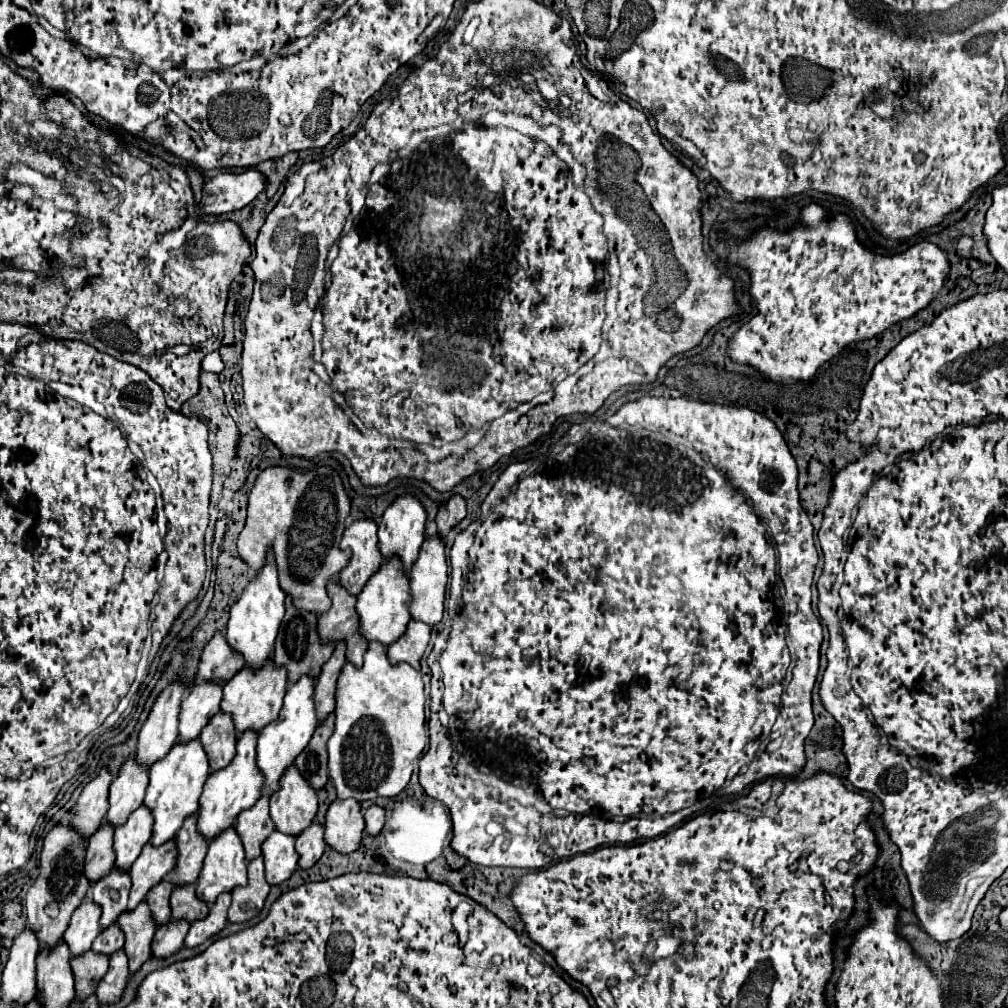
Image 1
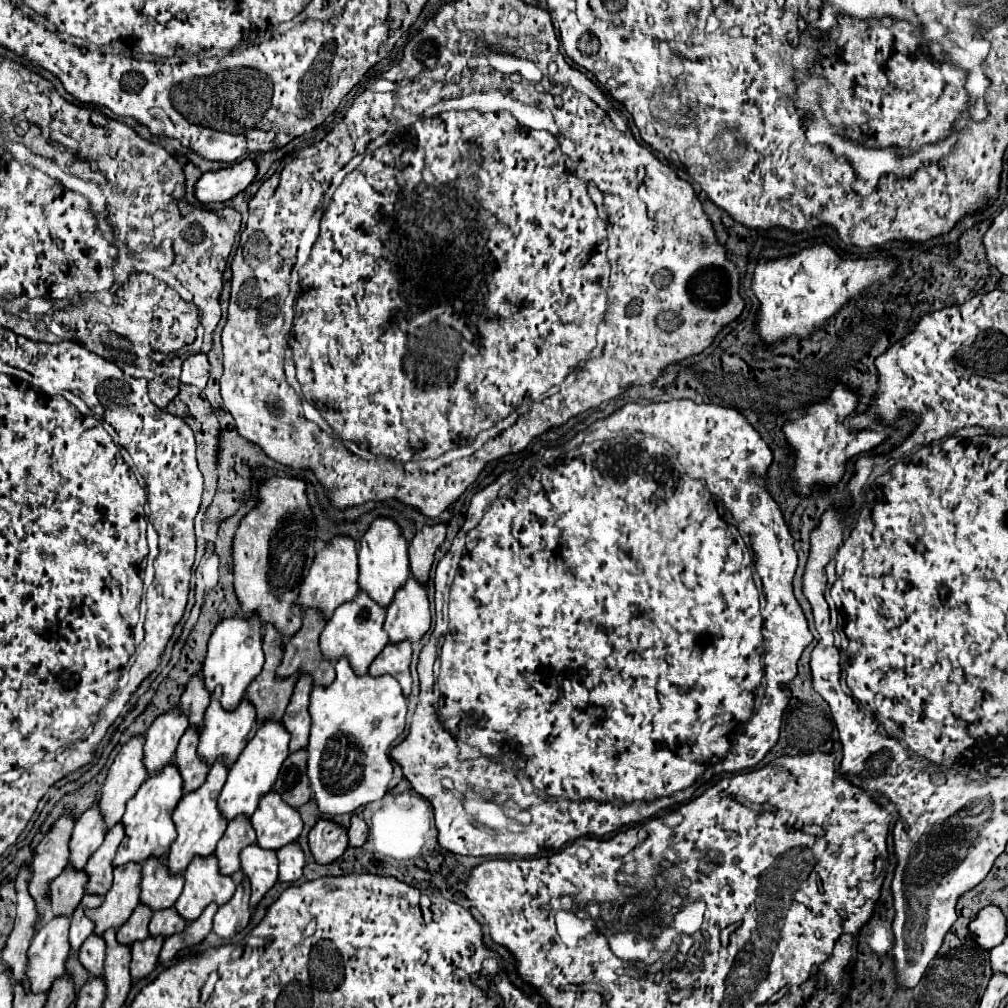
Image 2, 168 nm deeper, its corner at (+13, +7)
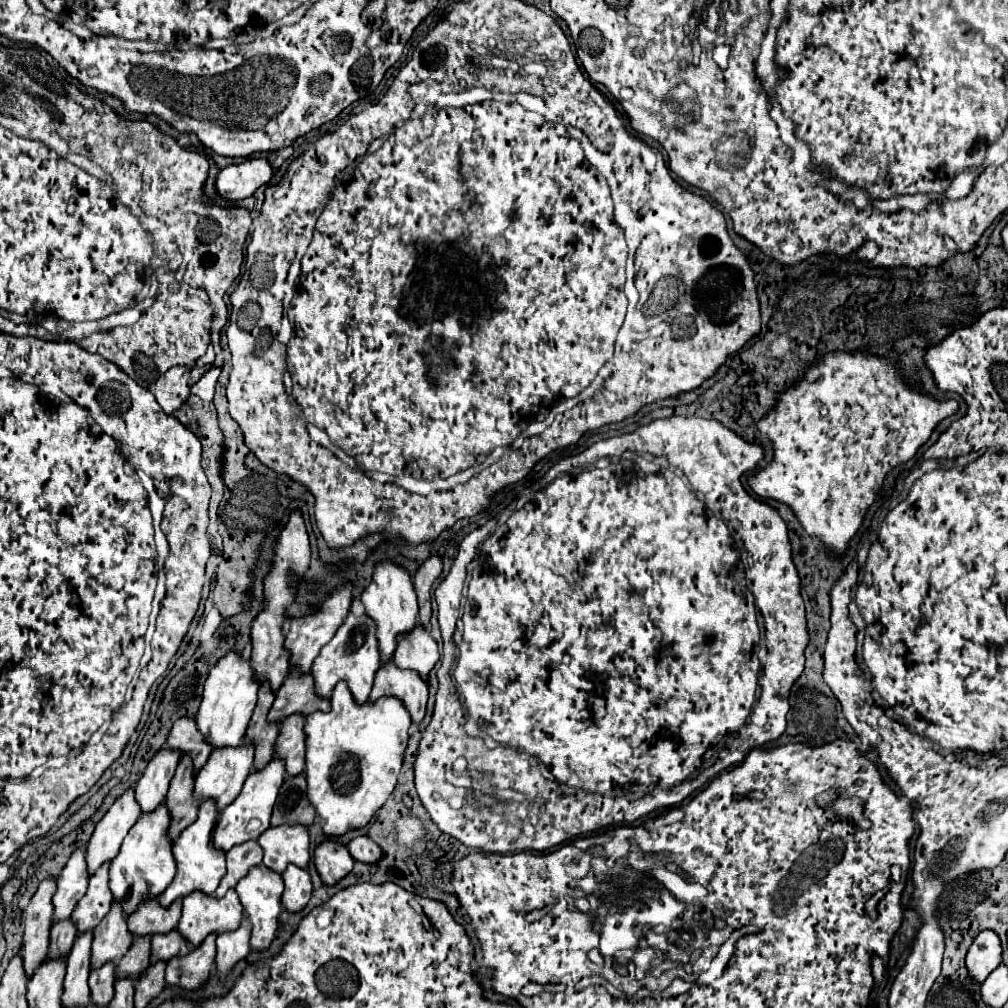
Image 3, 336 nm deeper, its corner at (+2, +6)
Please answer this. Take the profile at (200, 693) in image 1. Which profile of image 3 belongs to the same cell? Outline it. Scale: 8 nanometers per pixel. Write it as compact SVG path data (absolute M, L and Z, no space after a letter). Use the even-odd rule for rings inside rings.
M166 747L160 749L152 757L144 775L140 777L140 781L134 787L136 803L140 805L142 813L152 813L158 805L164 803L168 783L174 777L178 761L180 761L178 755L170 755L170 751L166 751Z

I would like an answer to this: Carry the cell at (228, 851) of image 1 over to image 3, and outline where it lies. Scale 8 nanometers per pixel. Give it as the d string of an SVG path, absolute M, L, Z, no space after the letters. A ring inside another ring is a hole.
M234 889L226 893L222 899L214 899L214 895L202 895L194 891L182 901L182 917L178 923L178 933L198 947L208 935L230 933L240 927L242 921L242 905L238 903L238 895Z

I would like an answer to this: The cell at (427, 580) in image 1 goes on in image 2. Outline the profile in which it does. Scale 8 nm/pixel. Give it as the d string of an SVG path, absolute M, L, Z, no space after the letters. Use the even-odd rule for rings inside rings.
M409 578L397 592L393 602L387 608L385 630L391 642L401 642L409 638L417 642L431 626L431 610L429 610L429 594L427 584L417 578Z

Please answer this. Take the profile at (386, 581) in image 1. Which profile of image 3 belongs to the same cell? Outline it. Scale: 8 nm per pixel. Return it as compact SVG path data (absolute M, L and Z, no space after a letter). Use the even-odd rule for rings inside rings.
M350 613L346 617L346 621L342 623L342 627L332 637L332 641L326 643L326 647L322 647L320 655L314 659L310 673L314 677L314 689L316 689L318 697L322 697L322 699L330 697L334 685L338 681L346 681L354 701L358 705L364 705L368 701L378 667L380 667L380 659L378 659L378 641L376 641L376 633L374 633L374 621L370 621L368 615L354 617Z

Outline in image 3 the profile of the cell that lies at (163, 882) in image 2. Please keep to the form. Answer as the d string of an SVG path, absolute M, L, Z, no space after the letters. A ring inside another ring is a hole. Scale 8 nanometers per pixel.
M182 901L178 903L172 903L168 909L160 907L160 903L146 903L146 907L142 907L142 911L138 911L138 915L130 915L128 919L128 931L132 933L132 937L146 937L146 935L158 935L158 933L168 933L172 929L176 929L178 925L178 919L180 919L180 905Z

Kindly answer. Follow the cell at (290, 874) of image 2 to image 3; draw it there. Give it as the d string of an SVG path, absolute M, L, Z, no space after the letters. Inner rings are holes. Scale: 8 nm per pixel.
M288 867L282 873L284 879L284 893L282 893L282 907L288 913L298 913L306 907L312 893L312 883L308 871L300 867Z

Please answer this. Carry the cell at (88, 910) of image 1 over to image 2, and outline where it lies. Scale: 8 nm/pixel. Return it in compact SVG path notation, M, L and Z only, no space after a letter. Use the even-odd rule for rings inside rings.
M55 916L43 924L31 940L31 962L27 968L31 992L47 992L53 980L65 974L65 962L71 950L69 926L71 916Z

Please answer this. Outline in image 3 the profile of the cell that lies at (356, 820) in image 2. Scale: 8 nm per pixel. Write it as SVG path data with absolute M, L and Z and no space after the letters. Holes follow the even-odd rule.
M356 837L348 843L348 851L356 861L376 863L382 857L382 849L368 837Z

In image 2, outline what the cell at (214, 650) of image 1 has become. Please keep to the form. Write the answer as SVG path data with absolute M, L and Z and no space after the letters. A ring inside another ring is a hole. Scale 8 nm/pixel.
M195 672L189 678L189 684L187 684L187 688L181 696L181 704L179 704L179 708L185 714L189 714L189 724L191 726L203 728L203 712L207 708L207 702L209 702L209 690L203 682L203 674Z

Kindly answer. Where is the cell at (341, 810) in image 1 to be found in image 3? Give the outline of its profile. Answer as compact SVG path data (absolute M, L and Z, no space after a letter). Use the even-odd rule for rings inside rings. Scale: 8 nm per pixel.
M326 839L314 851L314 865L324 885L336 885L352 871L354 859L350 857L344 845L340 845L338 841Z

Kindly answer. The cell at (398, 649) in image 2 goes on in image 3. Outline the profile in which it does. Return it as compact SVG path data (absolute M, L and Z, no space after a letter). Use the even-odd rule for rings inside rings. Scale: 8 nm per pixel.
M386 663L378 669L374 687L368 701L376 701L380 697L396 697L404 703L410 713L412 723L420 723L426 715L426 701L428 701L428 687L414 675L414 671L398 671L394 663Z

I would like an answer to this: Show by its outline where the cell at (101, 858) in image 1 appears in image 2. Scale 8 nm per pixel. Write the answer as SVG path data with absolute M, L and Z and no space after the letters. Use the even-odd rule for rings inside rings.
M65 866L65 870L51 882L51 908L53 914L71 916L75 906L81 902L87 886L87 872L77 870L73 866Z

